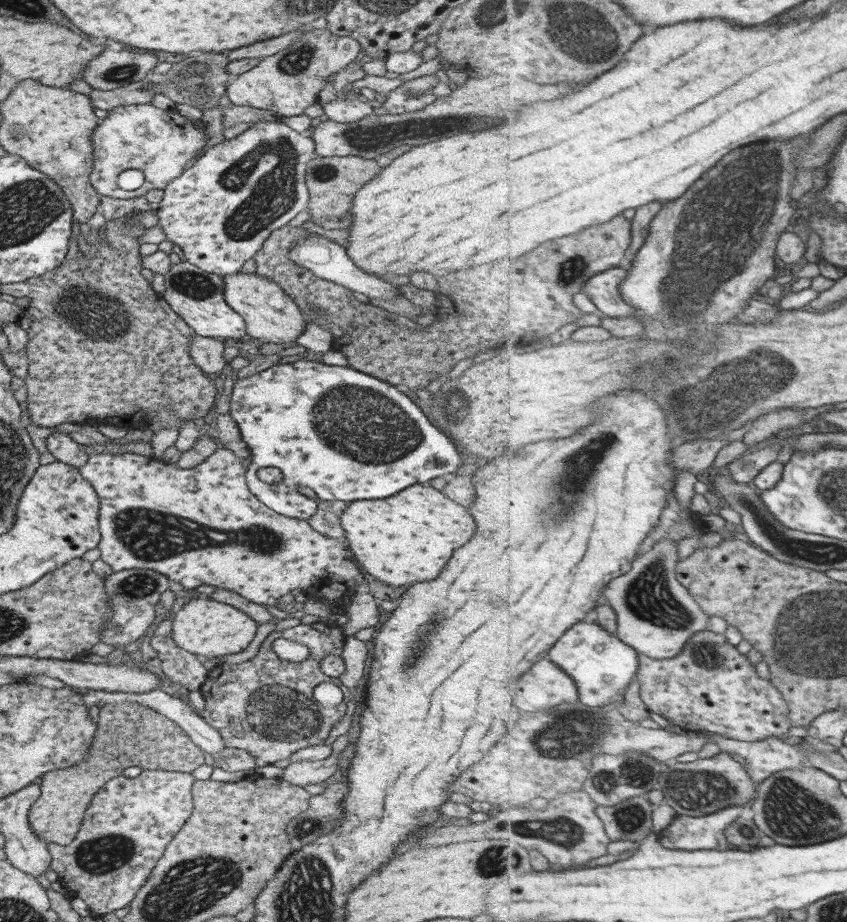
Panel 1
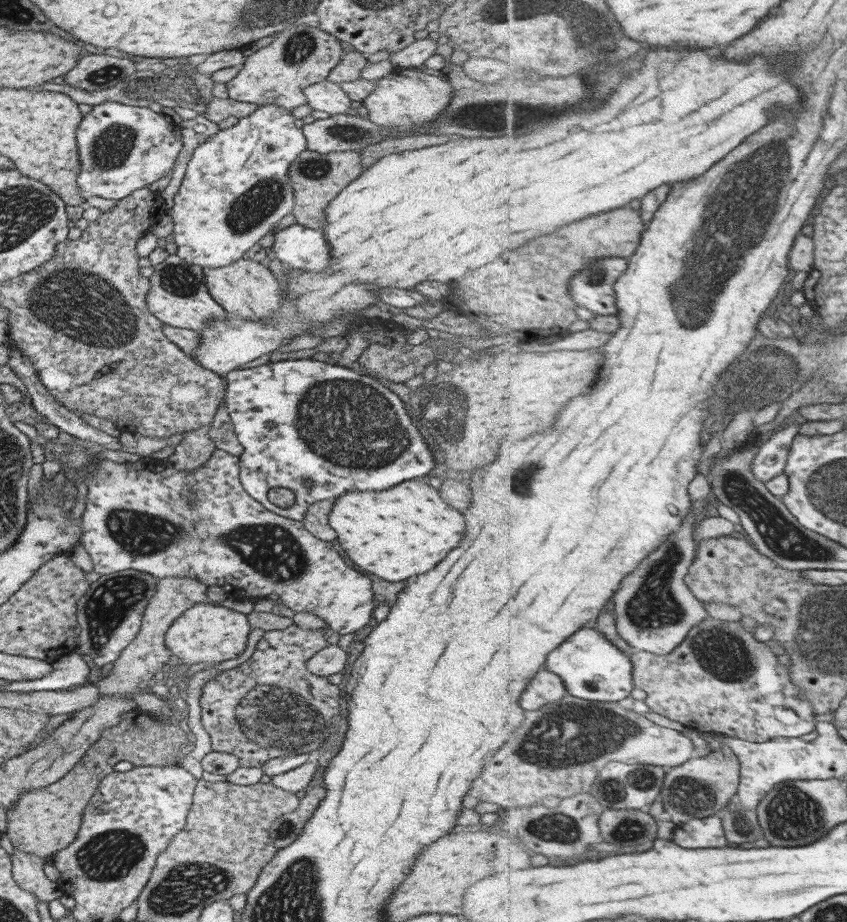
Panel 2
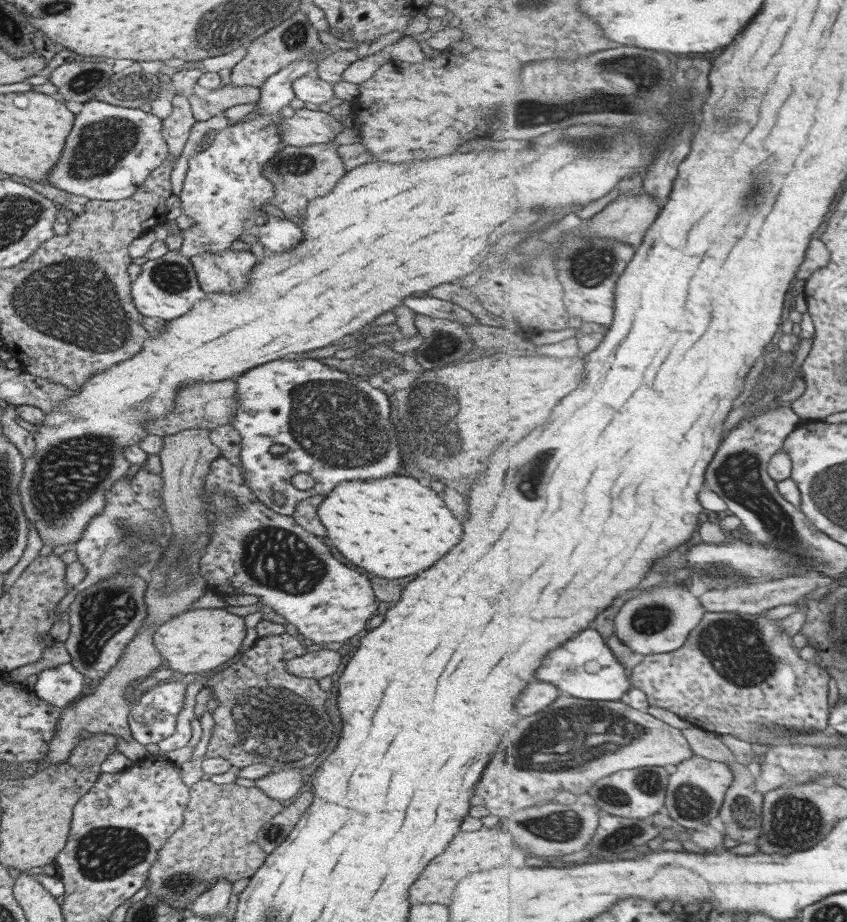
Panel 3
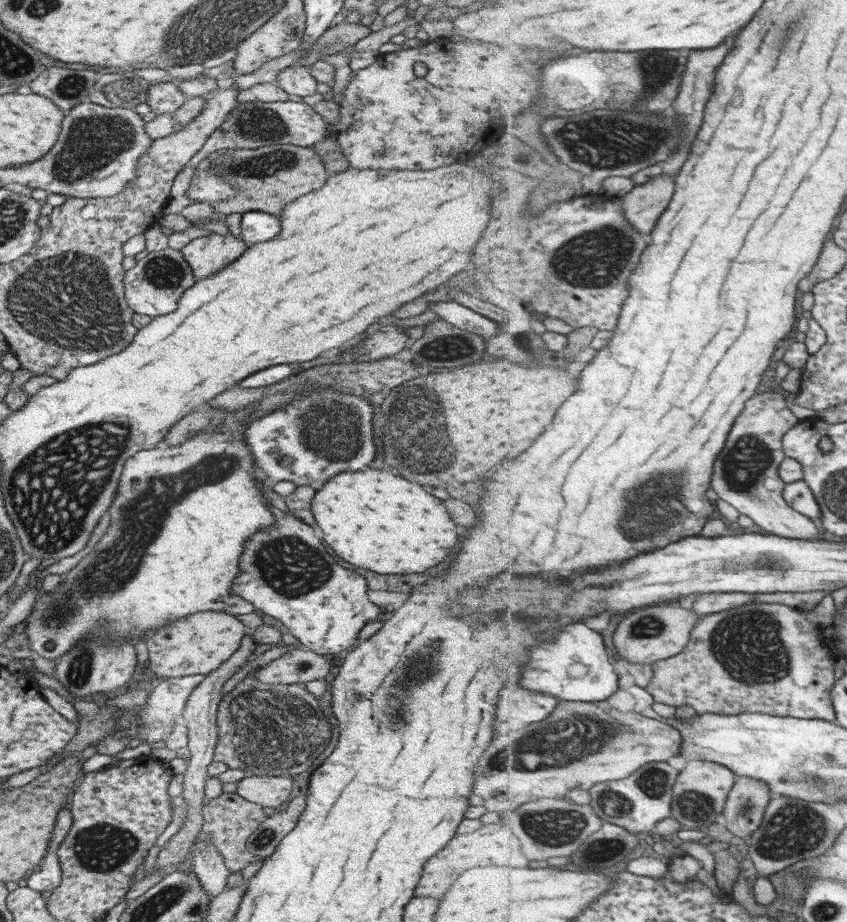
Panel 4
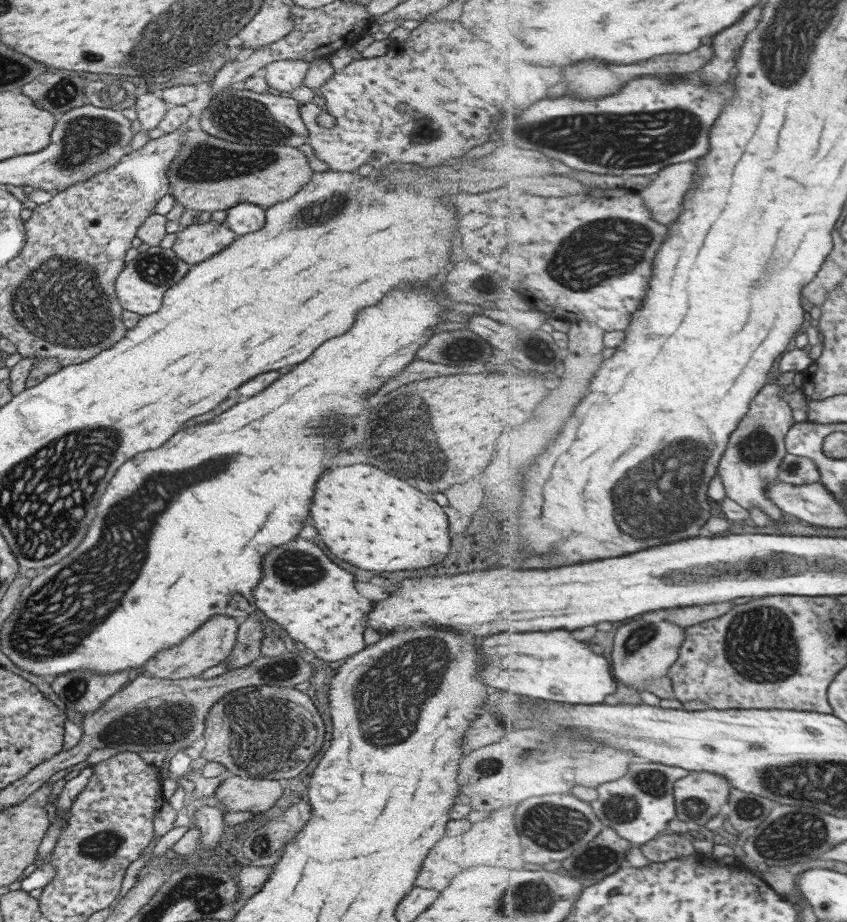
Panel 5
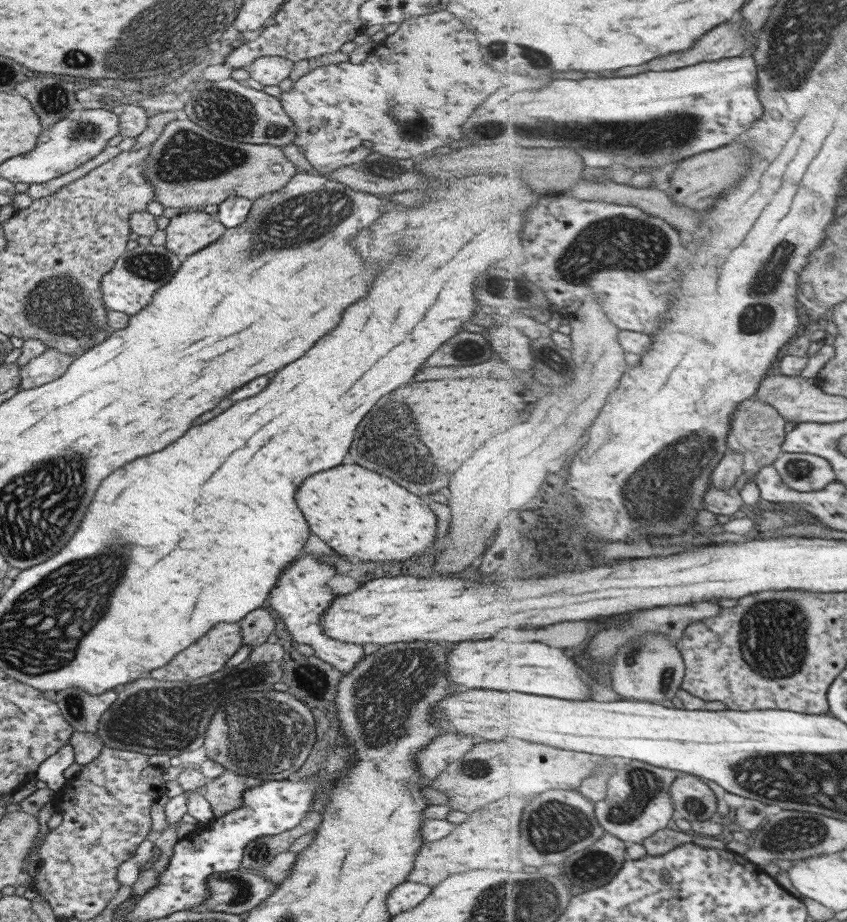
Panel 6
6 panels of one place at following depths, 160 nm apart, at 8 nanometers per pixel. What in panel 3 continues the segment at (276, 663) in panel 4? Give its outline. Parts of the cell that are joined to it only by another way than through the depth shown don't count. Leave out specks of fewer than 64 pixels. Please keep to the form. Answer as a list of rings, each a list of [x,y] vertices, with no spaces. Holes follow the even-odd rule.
[[[320,649],[293,658],[285,669],[294,676],[318,681],[338,670],[341,657],[340,651]]]

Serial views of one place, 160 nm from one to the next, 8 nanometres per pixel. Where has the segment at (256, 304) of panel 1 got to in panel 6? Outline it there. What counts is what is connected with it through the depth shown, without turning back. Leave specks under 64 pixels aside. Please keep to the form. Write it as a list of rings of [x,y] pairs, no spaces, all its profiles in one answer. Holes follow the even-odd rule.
[[[199,210],[172,217],[165,229],[165,247],[185,258],[218,240],[227,229],[215,215]]]

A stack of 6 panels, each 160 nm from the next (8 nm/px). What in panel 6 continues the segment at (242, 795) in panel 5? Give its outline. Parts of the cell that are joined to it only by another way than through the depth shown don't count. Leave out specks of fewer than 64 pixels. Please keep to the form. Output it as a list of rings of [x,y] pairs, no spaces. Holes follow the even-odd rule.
[[[226,771],[208,780],[204,788],[204,798],[210,803],[215,817],[221,817],[243,803],[243,790],[258,786],[262,781],[249,775],[238,775]]]

